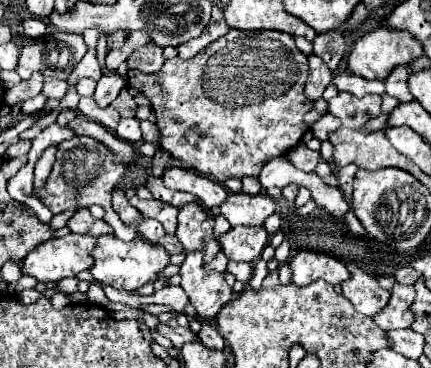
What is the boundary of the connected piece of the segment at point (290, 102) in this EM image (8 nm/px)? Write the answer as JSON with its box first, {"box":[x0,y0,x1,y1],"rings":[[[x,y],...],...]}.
{"box":[128,30,312,182],"rings":[[[228,30],[228,34],[212,42],[212,46],[206,46],[196,58],[170,58],[156,74],[144,74],[138,70],[130,70],[128,74],[130,86],[138,88],[152,104],[158,120],[156,126],[160,128],[160,146],[170,152],[172,158],[188,164],[186,168],[194,168],[194,172],[212,176],[218,182],[258,176],[268,160],[286,156],[306,134],[302,118],[312,110],[312,102],[304,96],[308,58],[296,48],[290,34],[276,30]]]}

